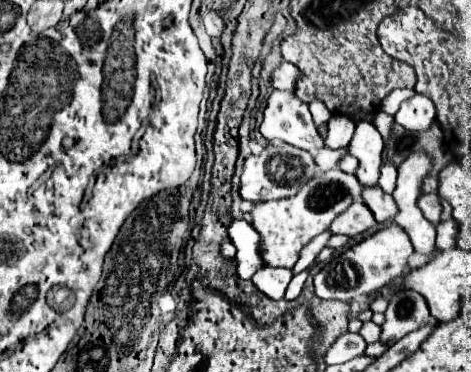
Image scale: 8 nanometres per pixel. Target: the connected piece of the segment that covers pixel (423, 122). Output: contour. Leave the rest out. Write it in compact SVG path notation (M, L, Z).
M414 96L400 104L396 112L396 122L406 130L428 130L436 120L436 108L428 96Z

